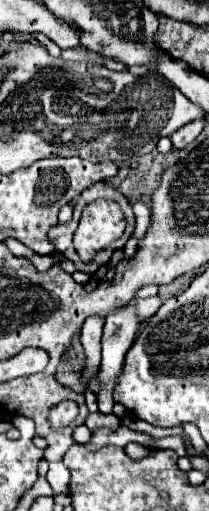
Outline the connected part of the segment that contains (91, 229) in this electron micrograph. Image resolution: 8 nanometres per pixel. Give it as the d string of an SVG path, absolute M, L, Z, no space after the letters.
M97 199L83 209L79 227L73 235L75 251L83 261L91 261L105 245L123 233L123 211L111 199Z

